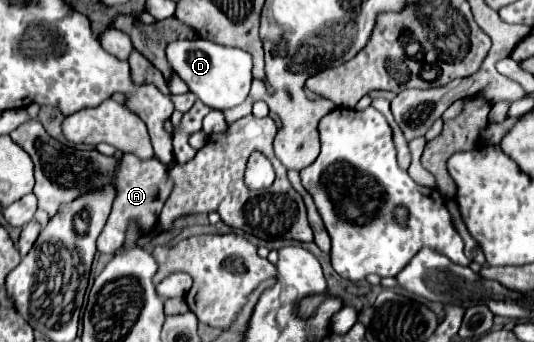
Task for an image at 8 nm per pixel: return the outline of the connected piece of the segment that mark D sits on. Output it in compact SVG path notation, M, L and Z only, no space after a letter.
M178 40L168 44L166 48L172 70L188 84L190 92L194 92L206 106L216 110L230 110L242 104L250 92L252 84L252 58L246 50L228 48L214 44L210 40Z

